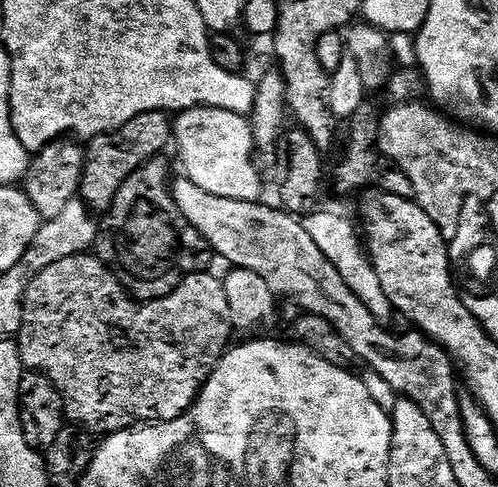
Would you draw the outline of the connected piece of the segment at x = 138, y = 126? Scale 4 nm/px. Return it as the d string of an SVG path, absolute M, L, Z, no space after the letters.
M164 110L143 112L143 116L135 116L135 120L127 120L123 128L88 139L84 147L85 167L81 177L80 201L93 212L108 210L119 188L123 188L127 176L134 174L144 162L158 157L162 153L161 149L170 145L170 142L171 118Z

